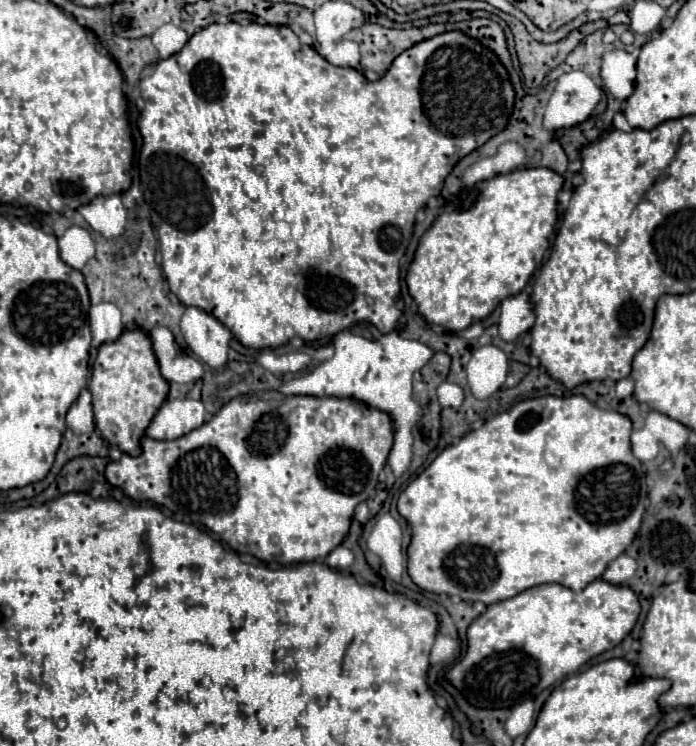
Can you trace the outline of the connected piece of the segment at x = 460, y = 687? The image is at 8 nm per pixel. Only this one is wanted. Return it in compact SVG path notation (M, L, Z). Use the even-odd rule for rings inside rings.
M594 580L584 590L574 592L560 584L540 584L508 600L490 604L486 612L468 626L466 654L446 670L444 678L476 708L512 708L514 704L524 702L540 694L544 688L564 680L566 674L574 674L582 664L598 654L620 644L634 628L638 614L638 598L628 586Z

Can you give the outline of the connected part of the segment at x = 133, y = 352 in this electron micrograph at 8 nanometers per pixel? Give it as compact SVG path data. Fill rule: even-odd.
M124 330L116 342L100 346L88 390L92 394L98 434L110 446L118 446L124 454L138 456L142 452L140 440L168 396L168 382L160 374L150 338L140 330Z

